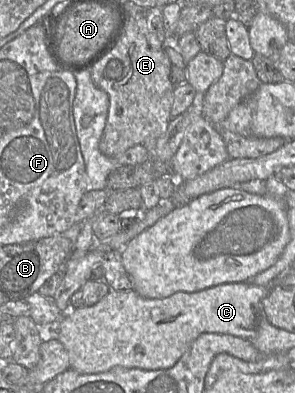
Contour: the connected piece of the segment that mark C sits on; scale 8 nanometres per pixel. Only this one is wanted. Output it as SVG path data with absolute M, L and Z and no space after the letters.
M251 281L224 283L196 292L180 291L159 299L144 298L133 289L110 290L94 305L70 309L52 328L68 352L70 368L81 374L107 372L115 366L144 370L168 369L203 333L230 334L249 340L256 337L262 299L268 291L269 287L258 286Z

